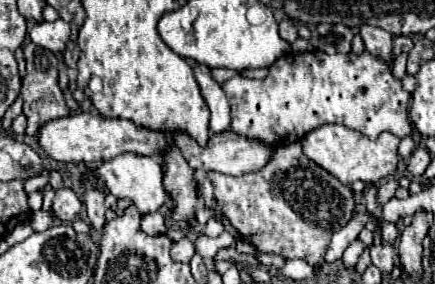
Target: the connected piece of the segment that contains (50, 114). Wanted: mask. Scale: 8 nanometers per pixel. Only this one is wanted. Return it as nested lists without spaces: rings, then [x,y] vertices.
[[[33,43],[23,45],[25,61],[27,61],[27,77],[23,79],[21,97],[23,97],[23,113],[27,115],[27,135],[37,135],[39,127],[51,119],[59,119],[69,115],[69,107],[65,103],[63,91],[59,87],[59,71],[57,71],[57,57],[51,51],[39,49]]]

